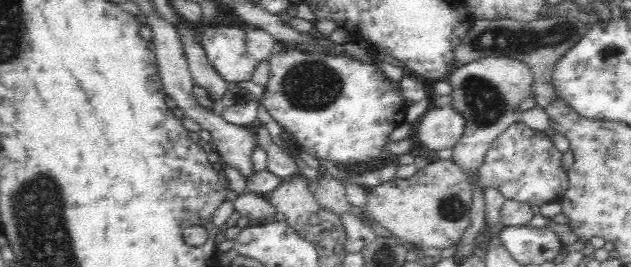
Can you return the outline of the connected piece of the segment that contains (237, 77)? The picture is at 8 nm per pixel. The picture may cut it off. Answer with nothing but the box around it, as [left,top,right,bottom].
[200,21,257,84]

